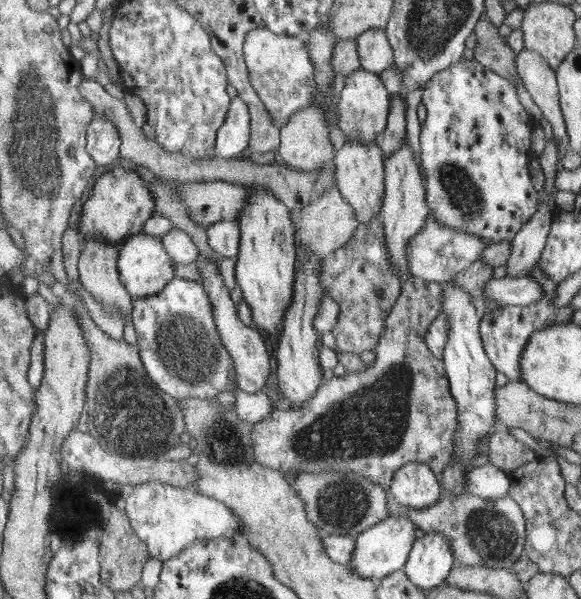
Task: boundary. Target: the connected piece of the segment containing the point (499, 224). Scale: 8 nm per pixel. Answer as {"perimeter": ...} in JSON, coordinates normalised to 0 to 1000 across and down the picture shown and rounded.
{"perimeter":[[[797,95],[787,105],[781,105],[780,110],[749,124],[749,129],[731,145],[726,170],[737,180],[737,194],[731,205],[725,210],[721,227],[723,252],[726,254],[725,267],[726,279],[733,287],[735,336],[740,349],[749,352],[756,372],[766,376],[766,379],[776,379],[776,382],[788,389],[833,396],[842,409],[861,404],[881,404],[885,396],[893,391],[893,386],[898,386],[898,379],[912,369],[917,357],[926,351],[926,331],[929,329],[929,322],[921,316],[921,309],[917,309],[914,285],[910,285],[910,272],[921,272],[924,264],[921,250],[917,250],[919,200],[907,189],[904,175],[893,169],[893,159],[890,159],[885,139],[878,132],[859,125],[857,120],[838,115],[819,98],[802,98]]]}

